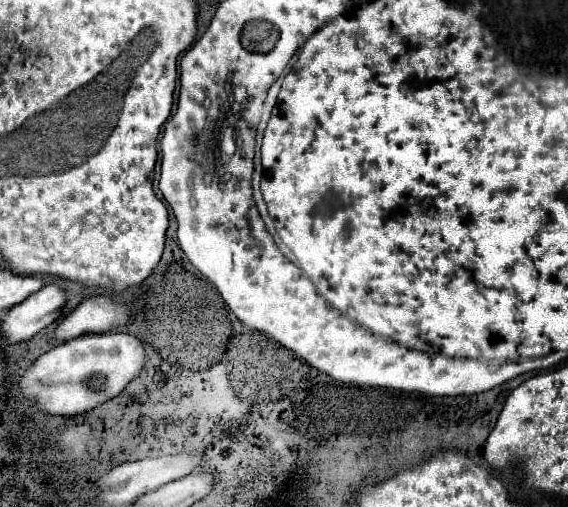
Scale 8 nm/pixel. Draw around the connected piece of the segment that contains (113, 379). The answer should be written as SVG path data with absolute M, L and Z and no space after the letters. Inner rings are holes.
M126 333L82 335L40 355L20 377L18 387L22 397L34 401L44 413L76 415L118 395L140 373L142 365L144 347L136 337ZM96 379L102 381L100 389Z

